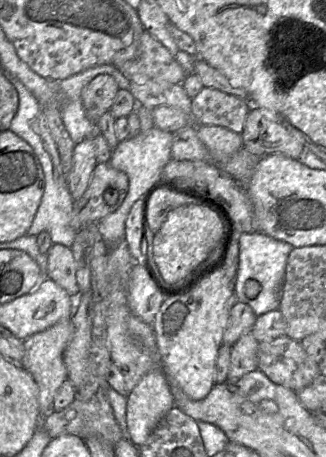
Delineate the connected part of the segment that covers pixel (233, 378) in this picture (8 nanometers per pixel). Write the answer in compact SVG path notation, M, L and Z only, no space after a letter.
M251 331L244 333L231 348L230 366L226 382L236 382L258 369L259 342Z

